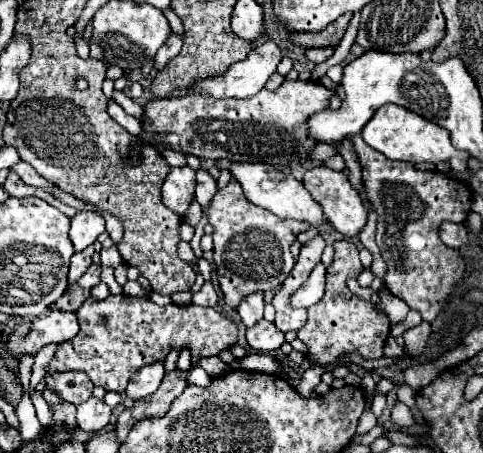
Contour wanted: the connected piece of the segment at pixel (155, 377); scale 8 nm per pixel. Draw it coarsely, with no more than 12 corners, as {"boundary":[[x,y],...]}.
{"boundary":[[163,364],[131,376],[125,396],[141,400],[163,380]]}

